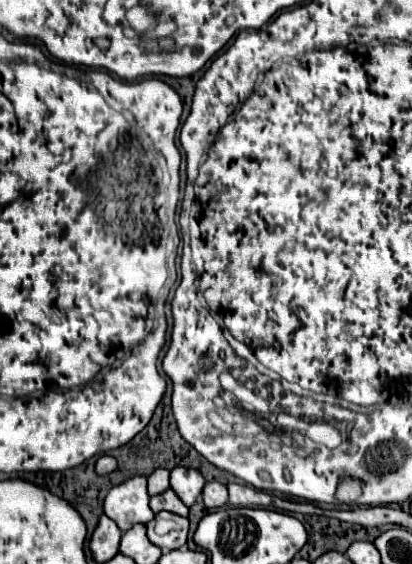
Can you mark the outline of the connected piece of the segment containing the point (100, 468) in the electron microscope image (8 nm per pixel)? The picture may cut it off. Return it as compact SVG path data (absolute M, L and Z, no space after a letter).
M102 455L98 461L96 461L96 473L98 475L108 475L116 469L116 459L110 457L110 455Z

